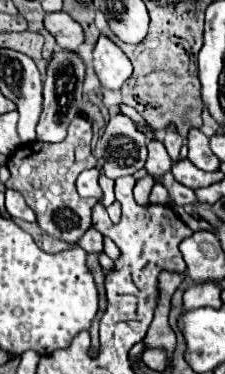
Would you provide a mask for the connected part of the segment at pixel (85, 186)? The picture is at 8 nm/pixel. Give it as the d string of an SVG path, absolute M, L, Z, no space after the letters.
M96 168L94 170L84 170L78 176L78 182L76 182L78 184L78 194L80 196L92 196L100 202L102 192L100 192L100 186L98 186L98 176L100 176L100 172Z

